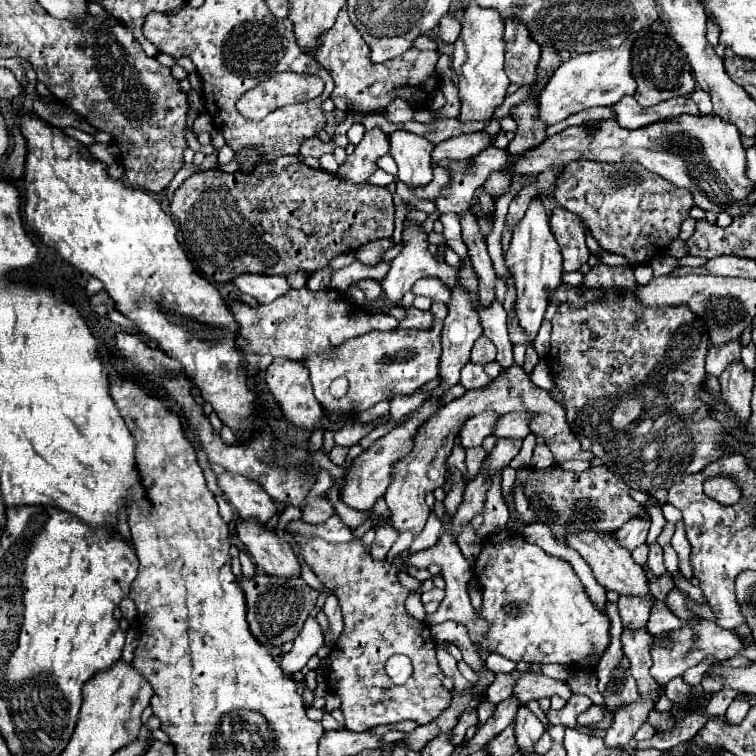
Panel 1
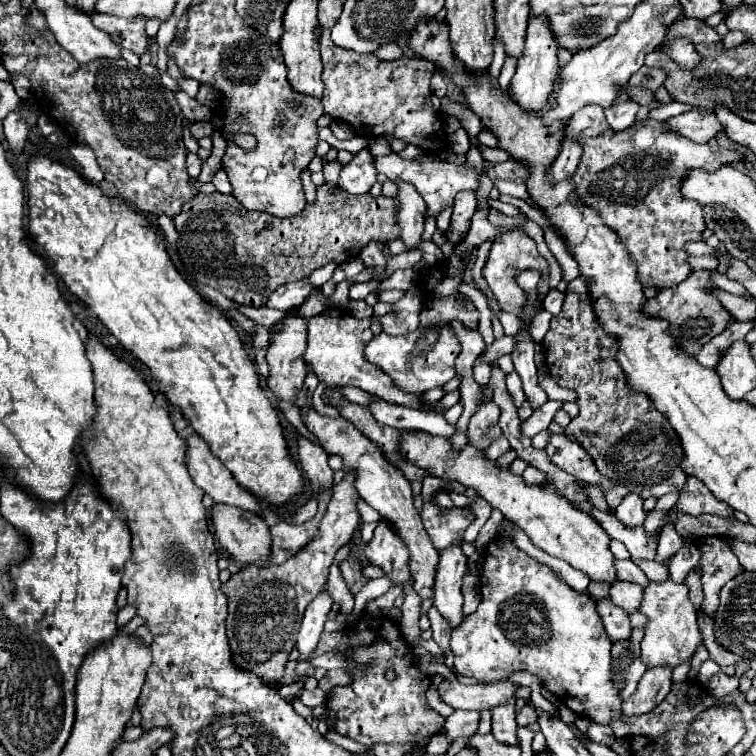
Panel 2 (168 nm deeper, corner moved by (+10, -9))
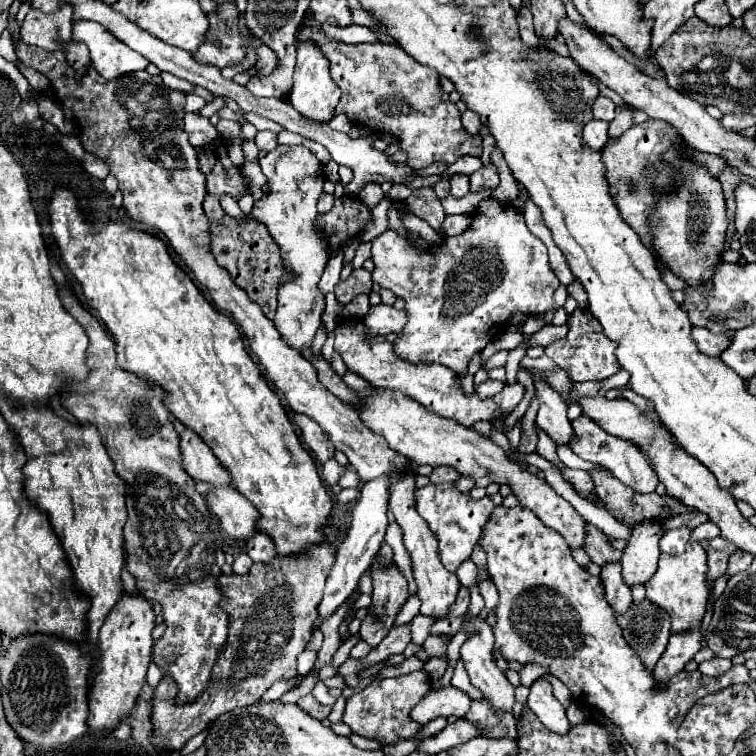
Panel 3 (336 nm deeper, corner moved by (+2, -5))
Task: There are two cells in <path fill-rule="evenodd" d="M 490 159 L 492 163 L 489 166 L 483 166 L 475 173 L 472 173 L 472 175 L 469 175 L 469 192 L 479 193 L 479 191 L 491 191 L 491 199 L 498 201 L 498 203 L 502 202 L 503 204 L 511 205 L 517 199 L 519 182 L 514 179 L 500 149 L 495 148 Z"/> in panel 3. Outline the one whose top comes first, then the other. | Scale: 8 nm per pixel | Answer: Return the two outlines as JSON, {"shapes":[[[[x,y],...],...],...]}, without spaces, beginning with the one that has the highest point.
{"shapes":[[[[495,148],[490,156],[491,164],[494,164],[499,172],[500,183],[496,189],[491,190],[491,199],[511,205],[516,201],[518,196],[519,182],[514,179],[512,172],[505,163],[504,156],[500,149]]],[[[494,164],[481,167],[472,175],[469,175],[469,192],[491,191],[500,183],[499,172]]]]}

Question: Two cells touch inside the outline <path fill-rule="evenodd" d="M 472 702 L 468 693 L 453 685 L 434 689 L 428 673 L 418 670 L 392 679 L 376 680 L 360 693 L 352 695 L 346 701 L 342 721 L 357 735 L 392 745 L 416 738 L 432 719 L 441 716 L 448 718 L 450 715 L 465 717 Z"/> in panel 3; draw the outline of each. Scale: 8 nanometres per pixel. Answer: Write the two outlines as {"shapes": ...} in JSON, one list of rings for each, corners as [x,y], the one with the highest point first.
{"shapes":[[[[424,670],[412,671],[392,679],[376,680],[362,689],[360,693],[348,698],[342,721],[350,727],[353,733],[383,744],[392,745],[402,740],[412,740],[425,727],[412,719],[412,708],[420,703],[431,688],[432,682]]],[[[453,685],[442,686],[442,688],[436,689],[432,687],[420,703],[417,703],[416,707],[412,708],[411,716],[418,724],[426,726],[432,719],[436,720],[441,716],[445,718],[450,717],[450,715],[458,718],[465,717],[470,710],[472,702],[473,700],[468,693],[464,693],[462,689],[458,689],[458,687],[454,687]]]]}

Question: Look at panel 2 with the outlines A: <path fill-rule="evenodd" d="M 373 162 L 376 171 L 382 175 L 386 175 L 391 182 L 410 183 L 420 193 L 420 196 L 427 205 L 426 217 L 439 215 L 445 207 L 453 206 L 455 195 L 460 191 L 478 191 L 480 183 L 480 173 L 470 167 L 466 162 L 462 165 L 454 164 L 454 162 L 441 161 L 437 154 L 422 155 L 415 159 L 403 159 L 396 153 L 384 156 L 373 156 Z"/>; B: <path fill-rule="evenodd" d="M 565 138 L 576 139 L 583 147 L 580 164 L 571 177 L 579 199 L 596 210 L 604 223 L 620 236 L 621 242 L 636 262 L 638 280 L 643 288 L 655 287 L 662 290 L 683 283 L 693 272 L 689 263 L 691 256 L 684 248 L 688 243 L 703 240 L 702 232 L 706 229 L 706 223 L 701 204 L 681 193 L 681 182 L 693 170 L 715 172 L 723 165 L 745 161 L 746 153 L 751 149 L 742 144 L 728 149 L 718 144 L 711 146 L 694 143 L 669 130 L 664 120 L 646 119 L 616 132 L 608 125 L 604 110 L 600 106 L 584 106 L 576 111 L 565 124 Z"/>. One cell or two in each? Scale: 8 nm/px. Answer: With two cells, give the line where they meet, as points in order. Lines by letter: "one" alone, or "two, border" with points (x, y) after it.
A: one
B: one

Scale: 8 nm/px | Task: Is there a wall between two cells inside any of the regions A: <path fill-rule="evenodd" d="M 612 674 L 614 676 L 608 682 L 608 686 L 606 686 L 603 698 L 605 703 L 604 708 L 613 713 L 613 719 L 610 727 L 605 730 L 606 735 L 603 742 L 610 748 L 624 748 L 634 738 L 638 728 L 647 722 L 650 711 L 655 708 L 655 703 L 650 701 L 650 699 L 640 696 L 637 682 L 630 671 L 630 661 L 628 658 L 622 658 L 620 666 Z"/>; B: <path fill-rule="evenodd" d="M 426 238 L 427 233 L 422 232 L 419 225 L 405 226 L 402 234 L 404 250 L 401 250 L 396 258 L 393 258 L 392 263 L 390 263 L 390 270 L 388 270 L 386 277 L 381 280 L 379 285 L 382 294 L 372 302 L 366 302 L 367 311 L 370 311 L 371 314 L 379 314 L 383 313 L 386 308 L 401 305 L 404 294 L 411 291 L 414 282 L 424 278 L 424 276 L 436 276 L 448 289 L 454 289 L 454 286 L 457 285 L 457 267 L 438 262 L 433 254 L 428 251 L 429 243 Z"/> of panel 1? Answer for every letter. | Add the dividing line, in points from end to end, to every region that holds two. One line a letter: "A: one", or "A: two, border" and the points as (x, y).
A: two, border (640, 698), (626, 705), (612, 712)
B: one

